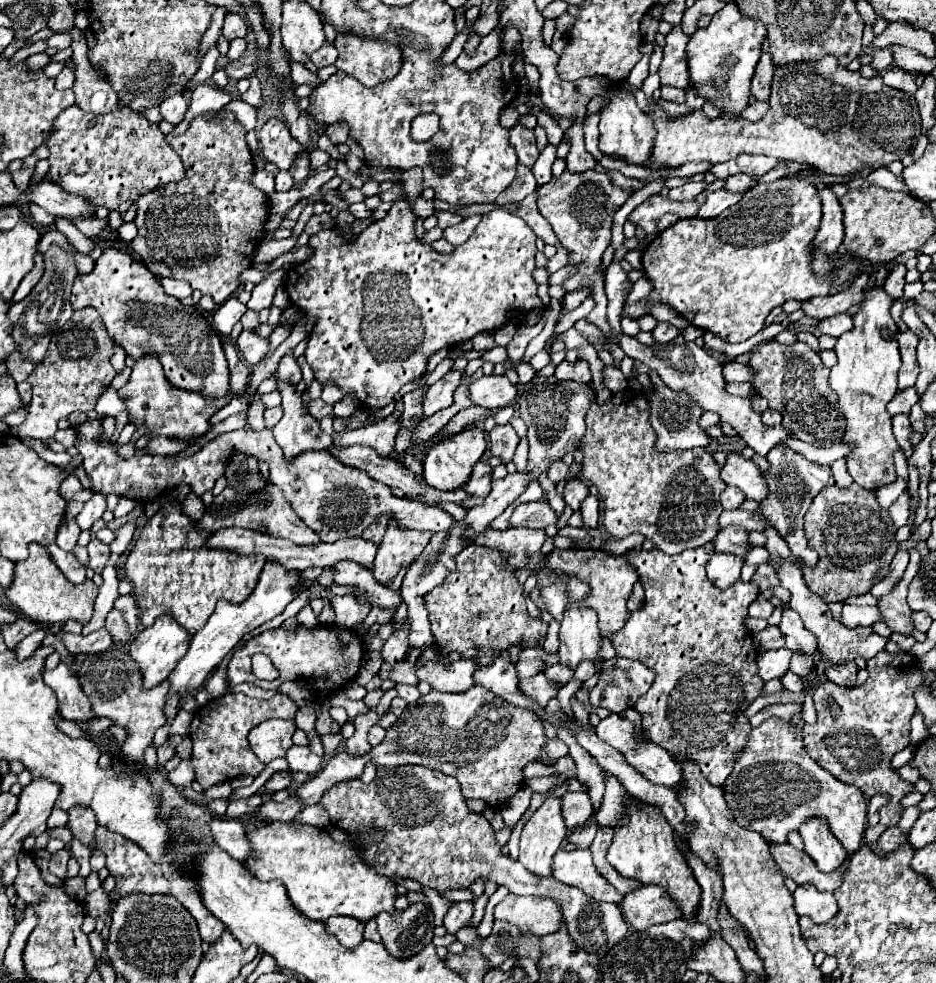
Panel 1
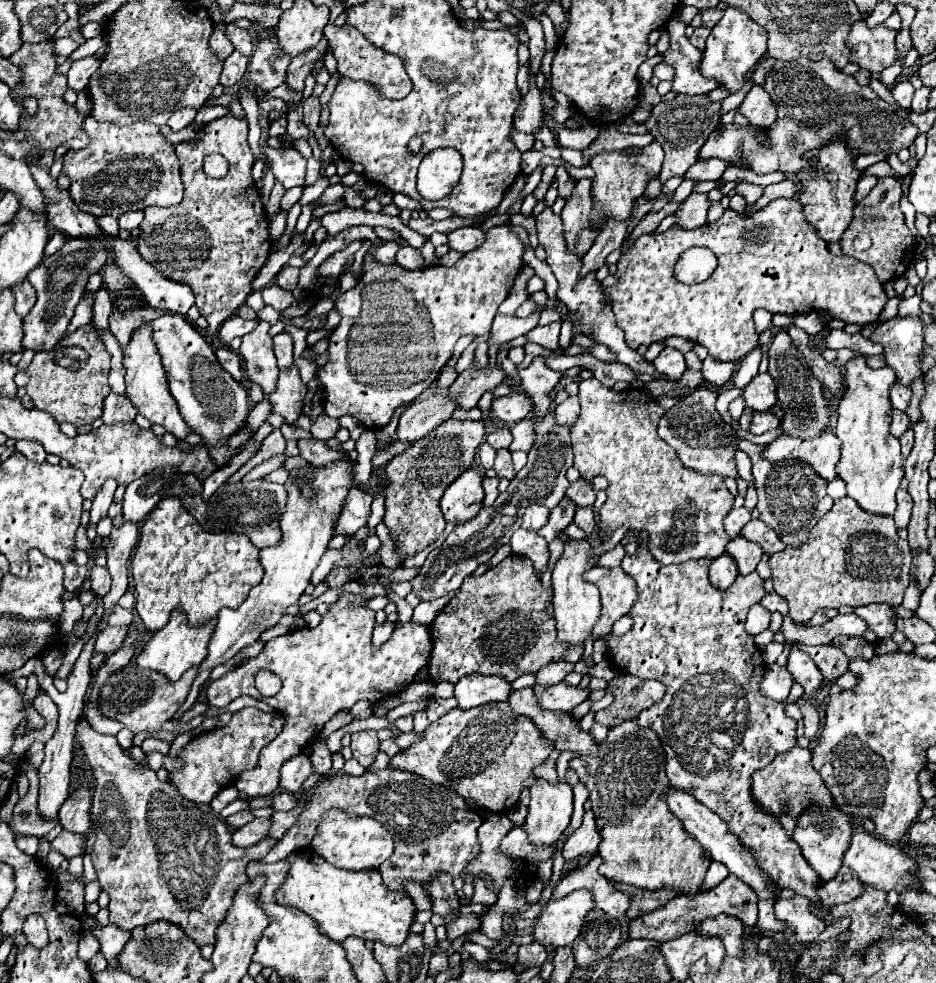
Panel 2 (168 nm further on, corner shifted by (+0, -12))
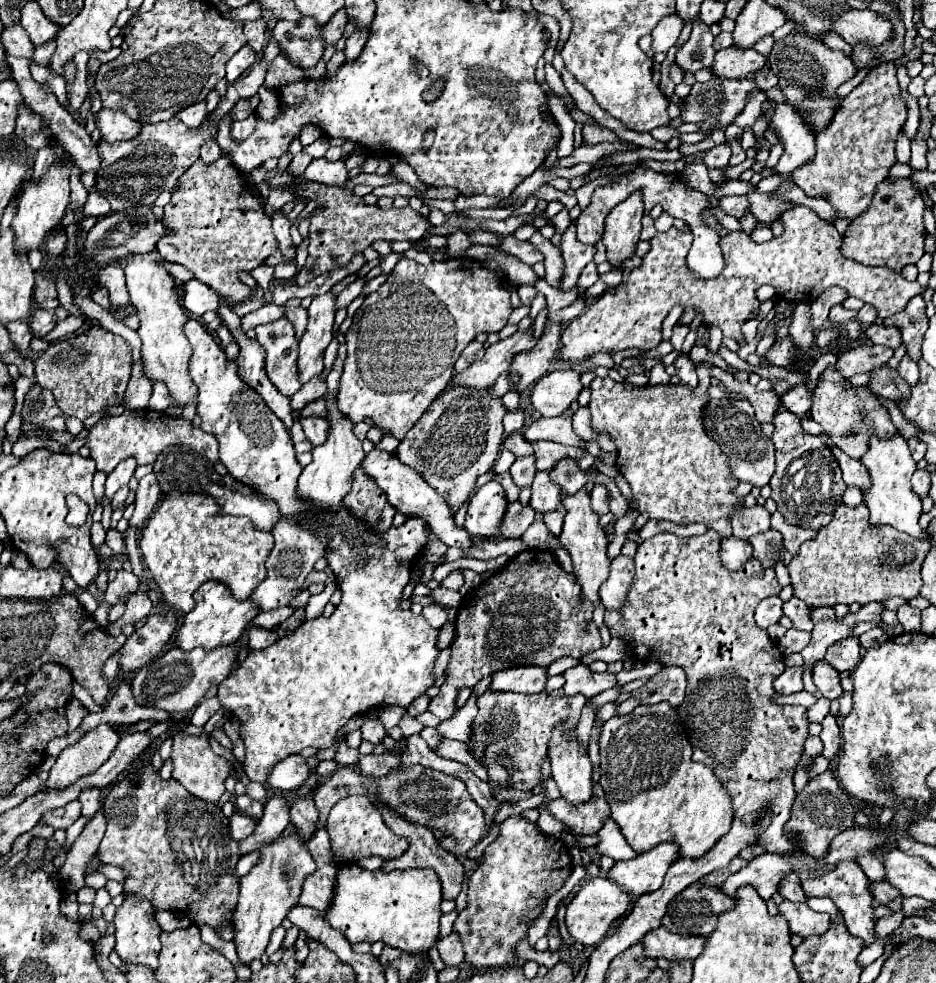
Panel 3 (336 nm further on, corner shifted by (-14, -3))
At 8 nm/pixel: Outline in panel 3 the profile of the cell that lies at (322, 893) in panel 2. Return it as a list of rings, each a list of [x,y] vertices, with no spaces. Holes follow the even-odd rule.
[[[340,863],[334,901],[324,919],[344,933],[350,943],[382,941],[394,949],[416,955],[430,951],[438,937],[438,919],[442,903],[442,885],[432,869],[406,871],[366,871],[354,863]]]

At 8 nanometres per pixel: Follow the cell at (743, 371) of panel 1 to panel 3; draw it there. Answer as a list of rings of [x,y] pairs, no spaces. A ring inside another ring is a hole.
[[[796,385],[794,389],[790,389],[780,399],[790,413],[798,415],[800,419],[808,419],[810,409],[812,409],[812,395],[814,395],[814,391],[810,391],[806,385]]]

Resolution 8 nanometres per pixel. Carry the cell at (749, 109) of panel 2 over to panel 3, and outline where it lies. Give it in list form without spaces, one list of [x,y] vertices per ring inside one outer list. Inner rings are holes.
[[[766,99],[762,107],[772,113],[770,127],[784,145],[784,155],[776,165],[776,173],[792,175],[796,167],[812,161],[812,155],[816,153],[814,135],[806,123],[800,123],[802,119],[792,105],[776,105],[772,99]]]

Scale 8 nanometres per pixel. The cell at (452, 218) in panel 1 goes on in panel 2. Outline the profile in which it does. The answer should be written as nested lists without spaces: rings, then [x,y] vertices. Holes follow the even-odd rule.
[[[462,226],[454,232],[448,232],[448,246],[458,252],[470,252],[484,242],[484,232],[474,226]]]

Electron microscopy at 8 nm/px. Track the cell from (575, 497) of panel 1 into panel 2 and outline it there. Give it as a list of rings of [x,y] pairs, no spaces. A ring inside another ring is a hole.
[[[562,498],[560,504],[550,510],[548,524],[538,534],[544,536],[548,542],[554,540],[554,538],[558,538],[558,534],[574,520],[574,510],[576,510],[576,504],[570,498]]]

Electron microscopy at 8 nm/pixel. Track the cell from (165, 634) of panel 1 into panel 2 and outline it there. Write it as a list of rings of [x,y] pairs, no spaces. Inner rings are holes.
[[[176,610],[170,616],[170,622],[162,630],[154,632],[154,636],[146,642],[144,650],[136,656],[136,664],[140,668],[150,668],[150,670],[160,672],[170,682],[178,680],[186,670],[198,666],[206,658],[206,646],[208,646],[208,640],[210,640],[212,632],[214,632],[214,620],[208,622],[208,624],[204,624],[204,626],[192,628],[192,626],[188,626],[186,616]]]

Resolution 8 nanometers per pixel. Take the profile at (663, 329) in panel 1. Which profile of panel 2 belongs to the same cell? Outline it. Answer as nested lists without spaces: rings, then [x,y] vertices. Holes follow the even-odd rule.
[[[664,348],[660,356],[654,360],[654,366],[658,368],[658,372],[666,374],[668,380],[678,380],[686,370],[684,354],[676,348]]]

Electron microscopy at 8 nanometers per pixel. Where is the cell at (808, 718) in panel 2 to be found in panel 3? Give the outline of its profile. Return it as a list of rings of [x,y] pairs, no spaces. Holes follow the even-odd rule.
[[[828,715],[824,721],[822,721],[822,733],[820,733],[820,739],[824,743],[824,757],[828,761],[836,759],[840,755],[840,747],[842,747],[842,737],[840,737],[840,727],[836,725],[836,717],[834,715]]]

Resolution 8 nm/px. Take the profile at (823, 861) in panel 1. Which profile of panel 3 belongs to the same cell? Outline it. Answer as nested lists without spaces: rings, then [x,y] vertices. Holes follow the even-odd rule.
[[[824,771],[816,777],[812,777],[806,787],[796,795],[792,805],[792,815],[786,823],[788,835],[796,835],[796,843],[800,843],[800,849],[812,857],[824,857],[828,855],[828,847],[832,839],[854,825],[854,807],[850,803],[850,797],[846,791],[838,785],[838,779],[832,775],[832,771]]]

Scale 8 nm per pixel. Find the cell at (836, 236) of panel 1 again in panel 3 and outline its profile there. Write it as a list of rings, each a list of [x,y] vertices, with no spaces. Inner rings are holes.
[[[882,63],[880,67],[872,69],[866,79],[848,95],[840,101],[840,109],[836,111],[832,123],[828,125],[828,131],[822,131],[816,135],[816,157],[808,165],[796,169],[792,175],[794,183],[808,195],[814,197],[818,193],[828,193],[830,203],[838,211],[838,217],[846,219],[856,219],[860,213],[864,213],[874,197],[874,191],[880,181],[888,177],[890,167],[896,163],[894,157],[894,143],[896,137],[906,121],[906,105],[900,97],[900,87],[896,79],[896,65],[894,63]]]

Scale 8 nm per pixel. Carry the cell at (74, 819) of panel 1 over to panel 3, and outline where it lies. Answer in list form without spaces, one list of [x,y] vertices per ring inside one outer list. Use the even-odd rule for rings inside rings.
[[[88,787],[80,793],[78,801],[82,803],[82,815],[88,815],[92,817],[100,807],[102,807],[102,801],[100,801],[100,795],[102,791],[98,787]]]

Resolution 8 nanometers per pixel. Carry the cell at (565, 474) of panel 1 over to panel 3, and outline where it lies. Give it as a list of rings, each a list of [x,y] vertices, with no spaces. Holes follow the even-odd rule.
[[[596,473],[596,483],[604,483],[604,485],[608,487],[608,491],[610,491],[610,511],[612,511],[616,517],[622,517],[622,515],[630,509],[630,505],[628,505],[628,501],[622,497],[622,493],[620,493],[620,489],[616,487],[614,479],[608,479],[608,477],[604,477],[602,473]]]

